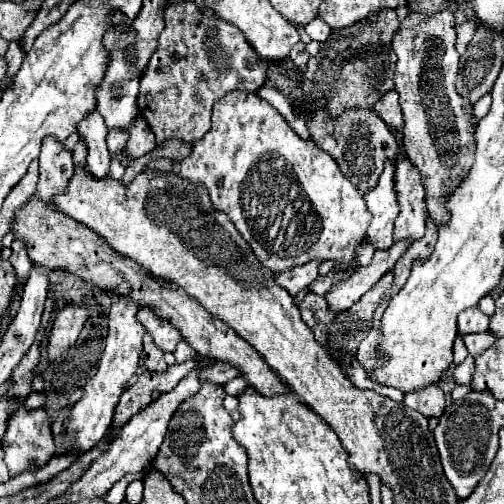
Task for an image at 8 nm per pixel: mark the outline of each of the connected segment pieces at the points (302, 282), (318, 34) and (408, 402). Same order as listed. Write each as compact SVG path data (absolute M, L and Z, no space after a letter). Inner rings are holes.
M310 261L302 267L292 267L288 271L282 271L282 273L276 273L274 275L274 281L282 287L286 287L286 291L296 297L298 291L306 289L316 277L318 277L318 267L320 267L320 261Z
M320 17L314 18L304 28L307 34L320 44L323 44L327 41L331 31L330 26L320 19Z
M434 385L432 389L422 389L420 393L404 395L404 405L410 409L416 409L424 417L440 417L444 413L446 401L444 401L442 389Z

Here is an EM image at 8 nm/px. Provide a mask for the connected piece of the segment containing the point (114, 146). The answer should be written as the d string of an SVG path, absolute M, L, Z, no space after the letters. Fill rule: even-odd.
M110 131L106 137L106 145L110 149L110 153L118 153L124 149L124 143L128 141L128 133L120 133L120 131Z

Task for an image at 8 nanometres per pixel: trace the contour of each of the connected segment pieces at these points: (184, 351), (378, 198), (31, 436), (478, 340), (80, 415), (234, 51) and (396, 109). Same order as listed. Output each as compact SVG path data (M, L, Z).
M180 341L178 343L178 347L176 347L176 351L174 351L174 355L176 355L176 361L186 361L186 359L190 359L190 357L194 357L196 355L196 351L186 343L186 341Z
M388 161L384 173L380 175L378 187L364 195L366 207L372 213L372 221L366 231L366 241L374 249L388 249L392 245L392 231L394 231L394 221L400 213L396 193L394 193L394 165Z
M16 403L16 413L14 413L12 421L8 423L2 447L6 453L4 461L8 465L10 477L44 467L54 457L54 437L52 437L52 429L50 429L50 421L48 421L46 411L44 409L26 411L24 403Z
M472 333L472 335L464 335L462 339L466 343L466 349L474 357L480 355L482 351L486 351L490 345L494 345L494 337L490 333Z
M118 297L112 303L110 315L108 315L108 337L106 337L106 349L98 367L98 373L94 375L92 381L86 383L84 387L84 397L74 405L72 409L72 419L66 421L66 433L64 433L64 443L68 445L72 439L76 439L82 447L82 451L90 451L108 431L112 423L112 413L116 407L116 401L120 399L124 391L124 383L134 375L138 367L138 357L142 353L142 337L144 337L144 327L136 321L138 305L132 303L130 299Z
M188 1L164 9L164 29L158 37L158 47L140 79L140 115L148 121L158 145L168 139L198 141L212 125L210 117L216 101L234 89L256 93L266 81L266 67L240 29L224 19L210 19L192 7L196 3Z
M390 91L386 93L380 103L374 107L374 111L384 119L384 123L396 131L396 133L402 133L404 129L404 119L402 119L402 109L400 109L400 103L398 103L398 93L396 91Z

